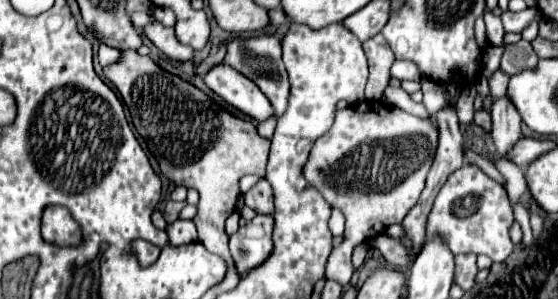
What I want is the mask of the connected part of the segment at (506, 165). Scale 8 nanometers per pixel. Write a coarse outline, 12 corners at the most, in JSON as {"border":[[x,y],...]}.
{"border":[[502,157],[494,164],[506,179],[511,206],[527,191],[520,167]]}

